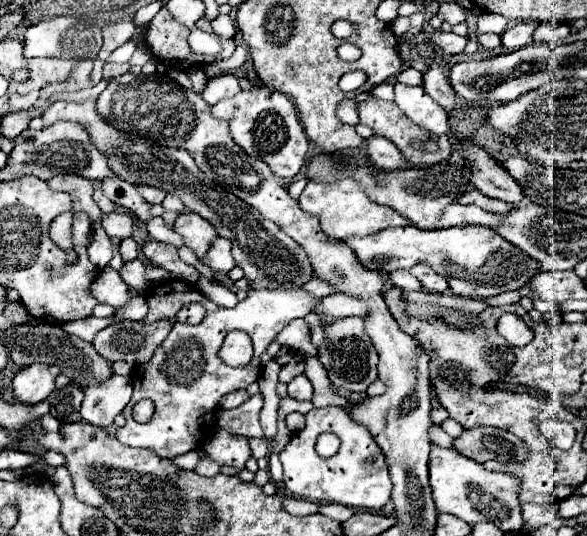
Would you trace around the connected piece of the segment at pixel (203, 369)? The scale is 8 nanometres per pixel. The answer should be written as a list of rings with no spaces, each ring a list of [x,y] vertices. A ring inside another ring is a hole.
[[[168,280],[158,284],[148,296],[148,314],[142,322],[152,324],[164,318],[172,318],[184,304],[198,302],[206,308],[206,316],[200,324],[190,326],[176,322],[168,338],[154,350],[152,358],[132,370],[132,406],[142,400],[150,398],[156,404],[156,412],[146,424],[138,424],[132,420],[132,446],[136,448],[150,448],[158,452],[162,458],[174,458],[184,452],[194,450],[202,441],[212,434],[214,414],[218,400],[234,390],[246,388],[248,384],[256,382],[262,370],[260,356],[268,350],[270,342],[278,336],[278,332],[294,318],[304,318],[312,312],[318,298],[304,292],[304,288],[292,290],[254,290],[238,303],[236,308],[222,308],[212,300],[204,298],[196,288],[186,286],[180,280]],[[232,330],[244,330],[254,342],[254,358],[244,368],[230,368],[218,358],[218,350]]]

